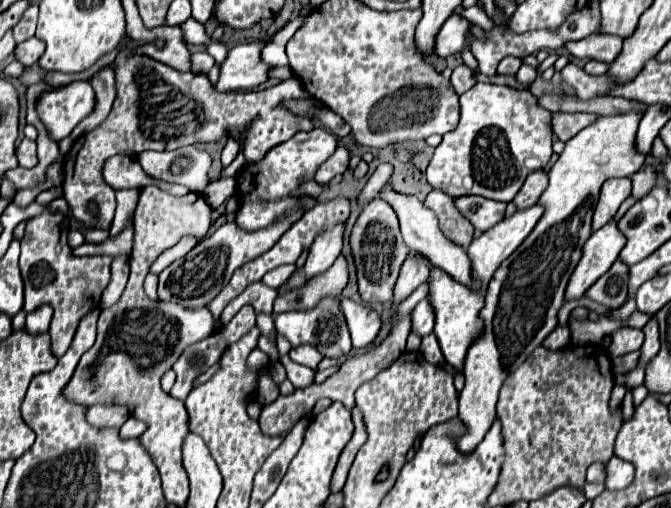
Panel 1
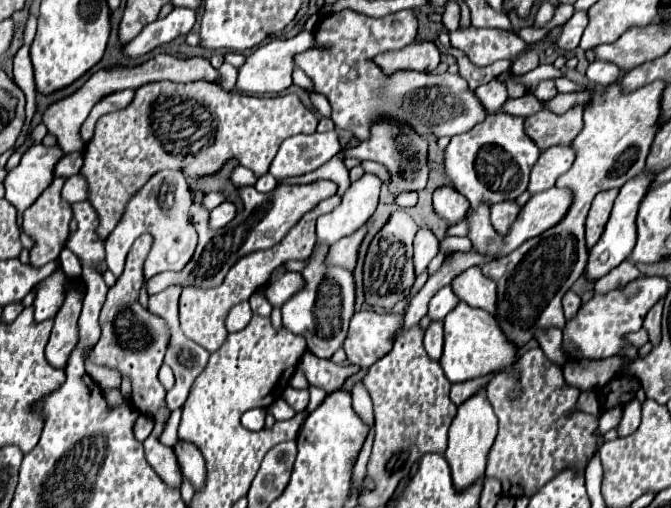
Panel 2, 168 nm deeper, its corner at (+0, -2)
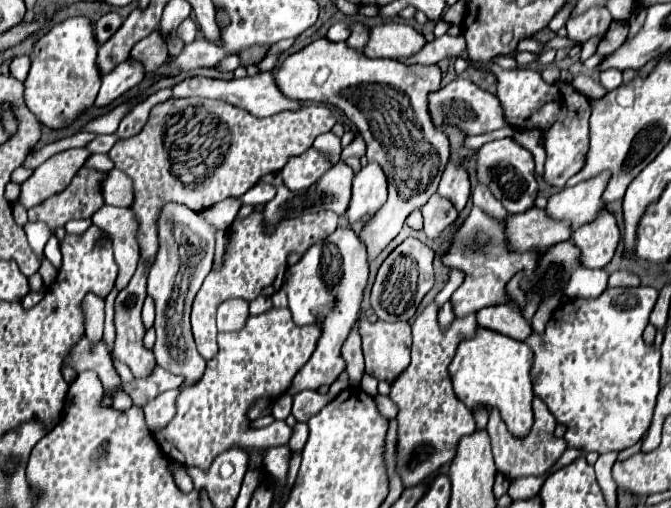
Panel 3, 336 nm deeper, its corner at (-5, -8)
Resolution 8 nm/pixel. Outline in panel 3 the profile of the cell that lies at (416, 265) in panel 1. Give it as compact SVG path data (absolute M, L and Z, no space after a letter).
M437 193L425 203L423 215L425 215L423 231L429 239L437 239L443 233L443 229L457 219L455 207L447 199L439 197Z

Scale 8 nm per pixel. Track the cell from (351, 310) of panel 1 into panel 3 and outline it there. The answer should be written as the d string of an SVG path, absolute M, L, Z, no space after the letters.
M359 319L363 339L365 371L379 381L393 381L407 365L411 351L411 325L407 321L367 321Z

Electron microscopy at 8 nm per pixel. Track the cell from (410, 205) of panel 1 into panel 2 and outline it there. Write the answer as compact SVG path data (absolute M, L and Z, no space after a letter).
M470 267L464 273L460 273L452 281L452 287L454 287L454 293L464 303L468 303L470 307L484 309L484 311L494 315L494 311L496 311L496 287L494 287L494 281L484 277L478 267Z

